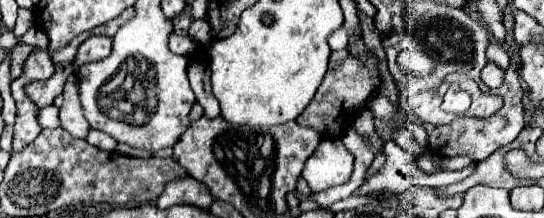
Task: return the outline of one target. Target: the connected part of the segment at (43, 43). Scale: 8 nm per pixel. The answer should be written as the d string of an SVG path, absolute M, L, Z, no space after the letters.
M32 27L26 34L18 38L18 42L47 49L49 40L44 30Z

